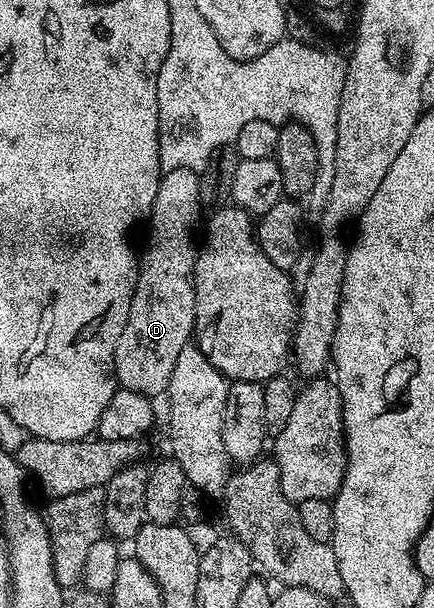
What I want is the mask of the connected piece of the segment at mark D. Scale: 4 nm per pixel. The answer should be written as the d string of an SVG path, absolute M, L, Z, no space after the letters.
M190 169L167 170L158 183L158 195L154 195L152 211L146 221L148 246L138 257L130 315L114 351L119 388L141 393L149 399L156 399L159 393L161 396L167 390L174 362L178 360L182 347L190 344L194 337L194 267L198 252L198 226L201 224L200 209L199 176Z

